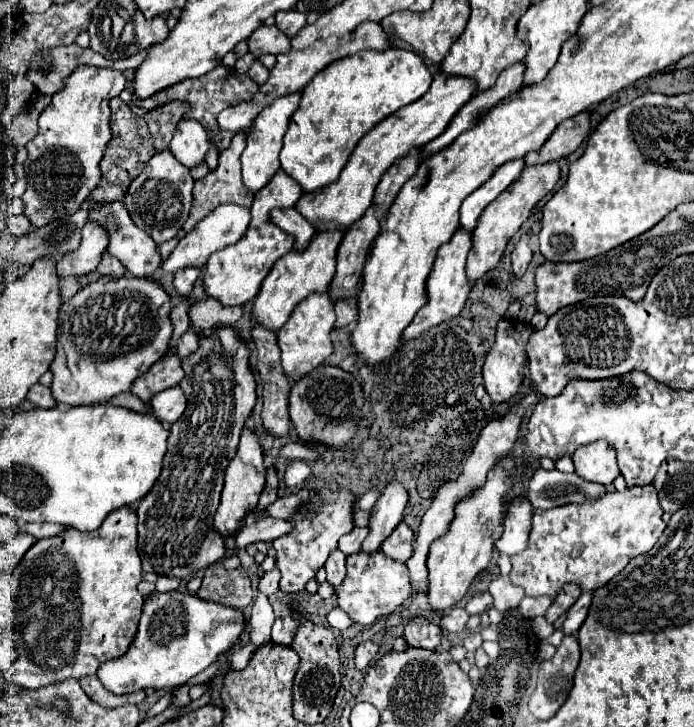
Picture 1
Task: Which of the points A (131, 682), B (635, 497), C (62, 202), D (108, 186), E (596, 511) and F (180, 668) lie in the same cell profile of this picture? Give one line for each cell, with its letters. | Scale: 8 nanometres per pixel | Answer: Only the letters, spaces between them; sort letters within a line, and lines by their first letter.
A F
B E
C
D

